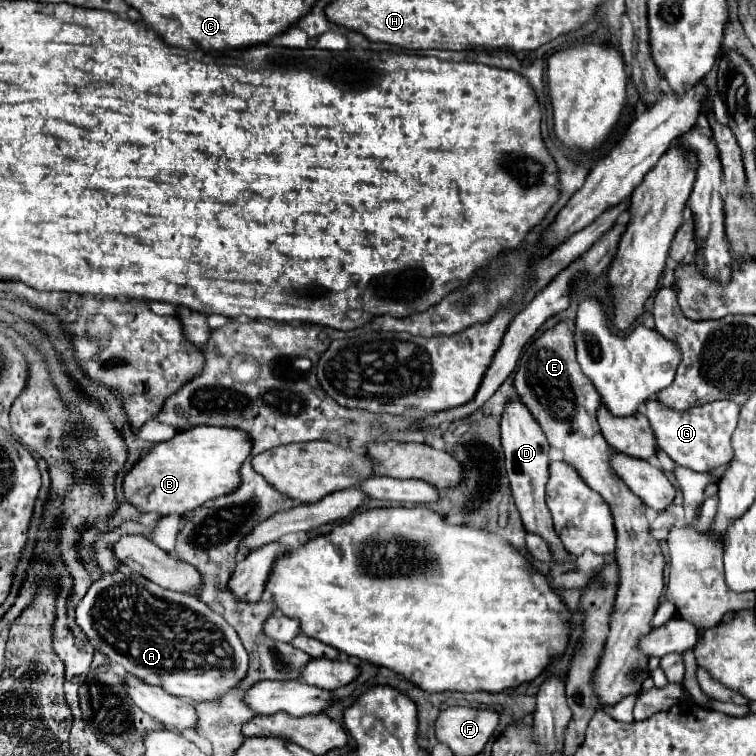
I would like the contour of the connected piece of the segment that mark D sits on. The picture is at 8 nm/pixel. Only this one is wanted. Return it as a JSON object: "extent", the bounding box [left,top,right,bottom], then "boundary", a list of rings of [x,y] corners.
{"extent":[502,399,570,563],"boundary":[[[520,399],[510,401],[504,409],[504,417],[502,417],[502,449],[506,455],[506,469],[508,469],[508,479],[510,479],[510,487],[512,487],[512,495],[516,501],[516,509],[524,521],[524,527],[528,533],[534,533],[538,537],[542,537],[544,541],[550,543],[552,551],[554,551],[554,559],[556,563],[566,563],[570,561],[570,557],[564,553],[564,547],[554,531],[552,525],[552,515],[546,507],[544,501],[544,485],[548,481],[548,451],[550,445],[540,429],[540,425],[534,421],[534,417],[530,415],[530,411],[526,409],[526,405],[522,405]]]}

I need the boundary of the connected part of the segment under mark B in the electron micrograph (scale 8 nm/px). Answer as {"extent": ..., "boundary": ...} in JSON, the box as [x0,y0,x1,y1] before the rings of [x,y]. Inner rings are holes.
{"extent":[124,425,252,515],"boundary":[[[200,425],[186,429],[170,441],[156,443],[124,479],[124,497],[142,513],[186,515],[242,483],[240,467],[252,451],[252,439],[234,427]]]}

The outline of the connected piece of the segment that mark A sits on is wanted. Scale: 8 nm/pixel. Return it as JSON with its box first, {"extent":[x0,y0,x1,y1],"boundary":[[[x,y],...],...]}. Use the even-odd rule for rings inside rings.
{"extent":[76,571,248,703],"boundary":[[[120,571],[104,573],[78,603],[76,623],[102,655],[122,665],[126,673],[146,681],[148,685],[158,685],[174,697],[184,697],[198,703],[218,701],[230,689],[238,687],[248,673],[248,653],[238,633],[218,613],[194,595],[162,589],[144,577],[128,579]]]}

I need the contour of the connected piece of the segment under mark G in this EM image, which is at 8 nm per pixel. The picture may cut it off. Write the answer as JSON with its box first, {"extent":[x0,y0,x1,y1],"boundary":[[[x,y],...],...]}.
{"extent":[644,399,740,473],"boundary":[[[650,399],[644,405],[644,415],[648,417],[654,429],[658,447],[664,453],[668,453],[668,457],[674,463],[698,473],[708,473],[720,465],[728,465],[730,457],[734,457],[730,437],[736,429],[738,413],[740,413],[740,407],[726,399],[712,401],[702,407],[694,407],[686,411],[674,411],[656,399]]]}

